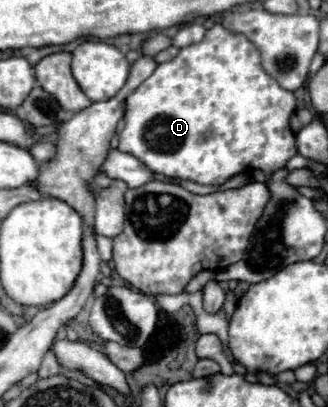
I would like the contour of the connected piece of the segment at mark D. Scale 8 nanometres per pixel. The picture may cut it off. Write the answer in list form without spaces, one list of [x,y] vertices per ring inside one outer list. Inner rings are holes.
[[[214,25],[198,45],[180,49],[172,61],[162,63],[126,99],[126,125],[120,133],[118,149],[138,157],[154,173],[190,179],[202,185],[222,185],[246,169],[260,169],[264,173],[278,171],[298,153],[290,129],[294,109],[294,93],[278,87],[278,83],[262,71],[258,49],[244,35],[234,35],[222,25]]]

